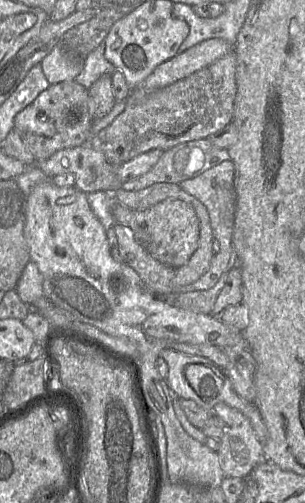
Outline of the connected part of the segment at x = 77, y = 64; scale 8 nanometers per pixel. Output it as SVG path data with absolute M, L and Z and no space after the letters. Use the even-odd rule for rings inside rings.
M58 43L41 62L50 84L74 81L84 67L84 58L68 51Z

